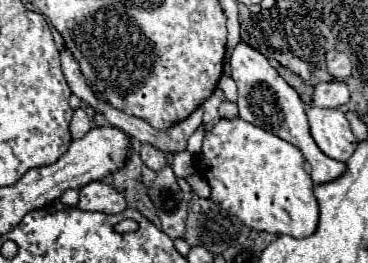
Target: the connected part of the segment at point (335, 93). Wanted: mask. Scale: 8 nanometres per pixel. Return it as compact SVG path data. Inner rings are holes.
M321 82L315 86L313 104L319 108L341 108L349 102L349 88L345 82Z

